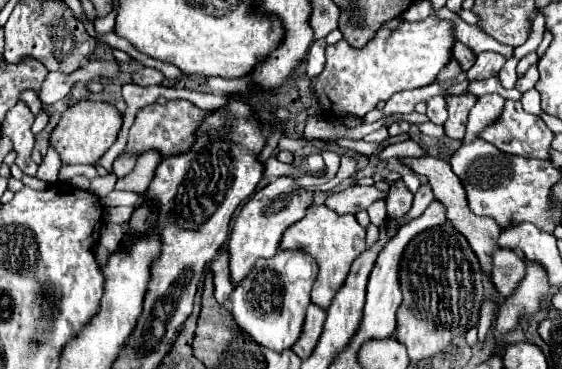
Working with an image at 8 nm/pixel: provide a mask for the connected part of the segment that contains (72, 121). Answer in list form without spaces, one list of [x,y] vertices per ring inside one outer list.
[[[84,100],[62,114],[58,126],[50,134],[50,144],[60,152],[64,164],[96,164],[102,154],[116,142],[122,128],[122,114],[110,102]]]

